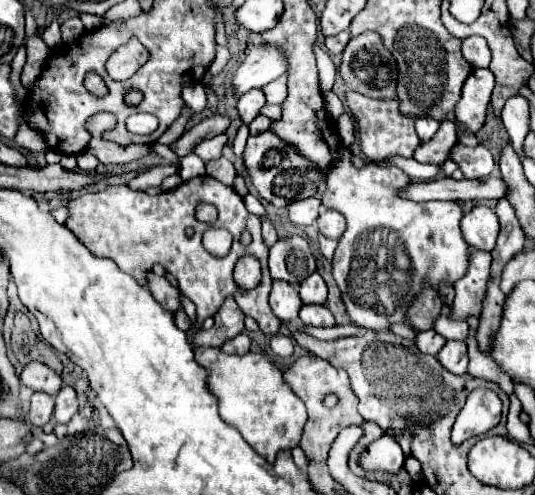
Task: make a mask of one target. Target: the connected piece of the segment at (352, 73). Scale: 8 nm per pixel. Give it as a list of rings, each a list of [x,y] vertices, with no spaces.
[[[366,31],[358,37],[352,37],[342,53],[340,75],[350,91],[368,95],[372,99],[396,99],[396,63],[388,49],[382,45],[380,37],[372,31]]]

